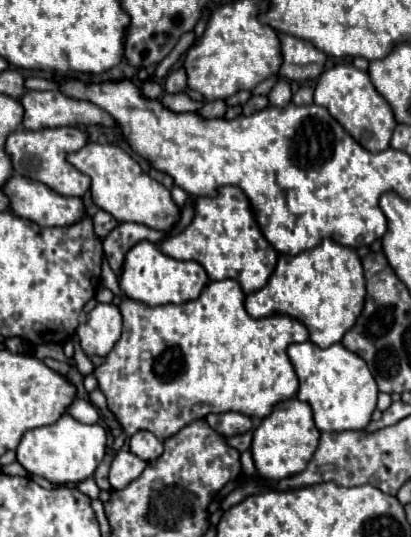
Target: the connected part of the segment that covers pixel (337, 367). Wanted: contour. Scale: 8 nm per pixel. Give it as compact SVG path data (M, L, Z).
M310 341L292 343L288 357L300 379L296 397L312 407L314 423L320 431L358 431L370 423L370 415L376 409L378 387L362 357L348 351L342 343L320 349Z

